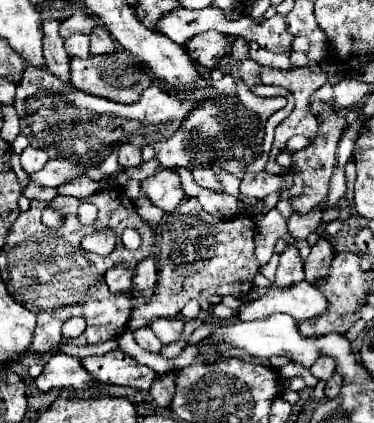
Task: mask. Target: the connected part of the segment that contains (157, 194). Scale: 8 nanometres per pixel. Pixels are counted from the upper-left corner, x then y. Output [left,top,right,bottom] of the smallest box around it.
[141,169,185,213]

